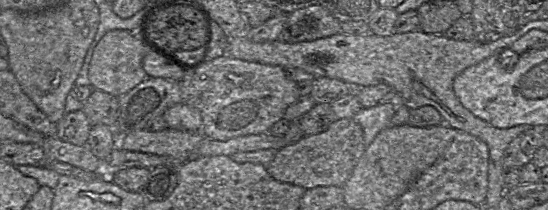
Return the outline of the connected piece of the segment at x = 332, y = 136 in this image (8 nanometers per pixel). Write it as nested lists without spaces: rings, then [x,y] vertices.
[[[353,118],[337,119],[327,130],[318,134],[304,135],[297,142],[277,150],[274,159],[267,164],[266,168],[275,180],[305,189],[318,186],[343,186],[365,149],[361,125]]]

